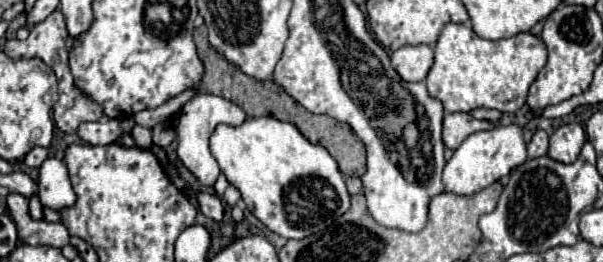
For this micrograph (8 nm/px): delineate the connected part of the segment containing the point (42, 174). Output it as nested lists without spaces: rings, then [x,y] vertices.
[[[49,158],[39,168],[39,200],[45,208],[59,210],[75,204],[75,192],[71,188],[67,166],[63,160]]]

